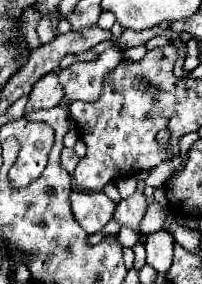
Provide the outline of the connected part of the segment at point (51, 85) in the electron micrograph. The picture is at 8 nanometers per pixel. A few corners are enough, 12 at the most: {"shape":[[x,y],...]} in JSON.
{"shape":[[44,75],[28,95],[26,113],[58,105],[64,91]]}

